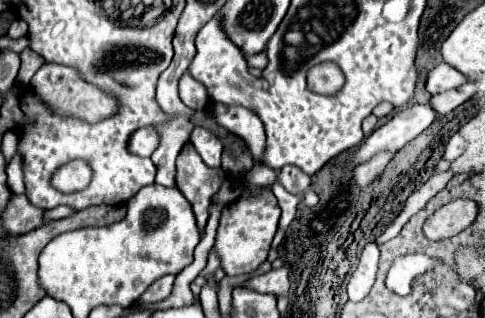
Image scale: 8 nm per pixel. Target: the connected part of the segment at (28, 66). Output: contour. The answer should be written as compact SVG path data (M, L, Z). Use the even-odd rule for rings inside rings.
M31 47L23 49L23 51L21 51L21 69L19 69L19 75L17 75L17 83L23 85L23 87L27 87L27 83L29 83L31 77L35 75L35 71L37 71L39 67L43 67L45 63L47 63L47 61L45 61L41 55L37 55L35 51L31 51Z

